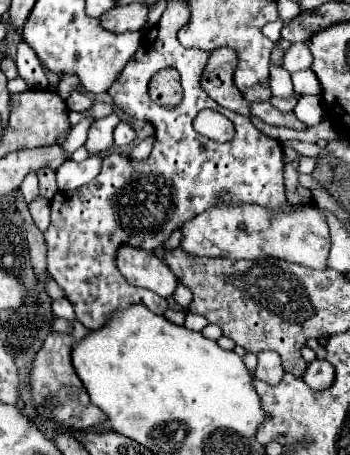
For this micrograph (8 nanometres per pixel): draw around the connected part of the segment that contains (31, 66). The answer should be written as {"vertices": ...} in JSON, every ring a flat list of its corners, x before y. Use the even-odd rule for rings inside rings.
{"vertices":[[20,42,17,46,16,65,20,77,34,89,45,89,48,87,44,67,40,59,34,55,34,51,26,43]]}

